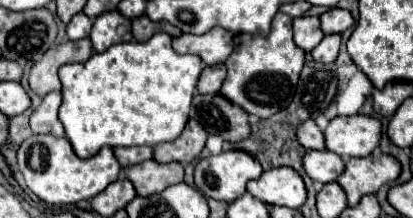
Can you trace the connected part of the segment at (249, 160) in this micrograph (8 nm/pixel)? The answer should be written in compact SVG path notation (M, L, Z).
M227 150L201 158L195 166L195 186L215 200L233 202L245 194L247 182L261 176L261 164L243 150Z

